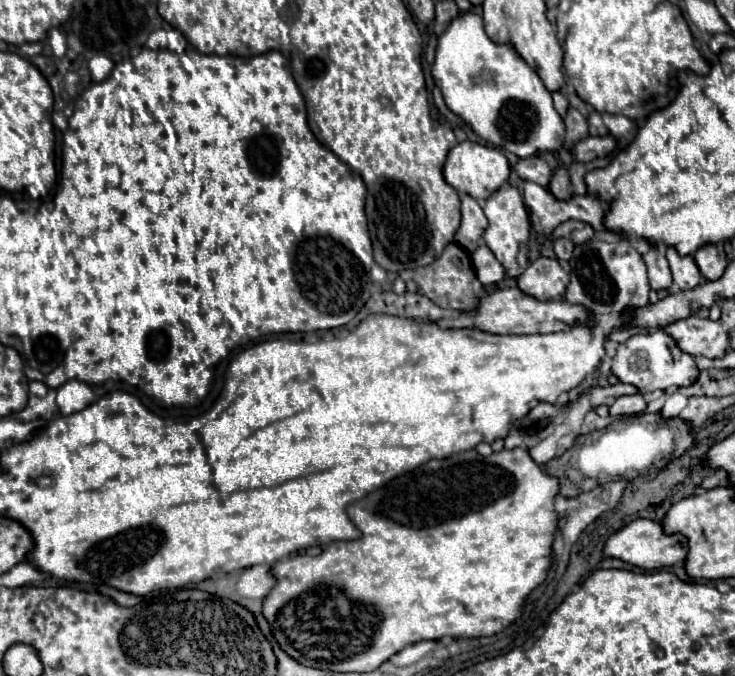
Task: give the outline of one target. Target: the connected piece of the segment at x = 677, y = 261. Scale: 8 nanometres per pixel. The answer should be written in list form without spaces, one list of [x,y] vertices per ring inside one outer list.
[[[668,248],[666,258],[670,262],[673,283],[680,290],[692,290],[702,282],[702,274],[692,256],[678,256],[674,248]]]

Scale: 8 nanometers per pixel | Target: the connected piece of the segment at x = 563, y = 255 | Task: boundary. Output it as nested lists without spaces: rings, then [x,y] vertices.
[[[556,240],[554,242],[554,252],[556,252],[556,258],[558,260],[570,260],[572,258],[572,242],[570,240]]]

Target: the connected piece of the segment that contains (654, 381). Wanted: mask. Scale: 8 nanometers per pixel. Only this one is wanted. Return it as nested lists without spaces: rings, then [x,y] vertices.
[[[656,330],[652,334],[640,334],[630,338],[624,344],[618,344],[616,356],[612,360],[612,372],[620,378],[620,382],[634,384],[642,394],[654,390],[666,390],[670,386],[690,386],[698,378],[698,368],[690,354],[678,350],[664,330]]]

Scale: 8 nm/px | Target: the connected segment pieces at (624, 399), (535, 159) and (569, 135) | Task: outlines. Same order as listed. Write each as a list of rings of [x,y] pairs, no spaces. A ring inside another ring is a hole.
[[[642,394],[620,396],[610,406],[610,416],[632,416],[632,414],[642,414],[644,410],[646,410],[646,400]]]
[[[532,156],[532,158],[524,158],[516,162],[516,174],[522,180],[530,180],[540,186],[548,186],[552,170],[540,156]]]
[[[568,108],[564,124],[566,124],[566,142],[564,142],[566,148],[588,136],[588,122],[576,108]]]

